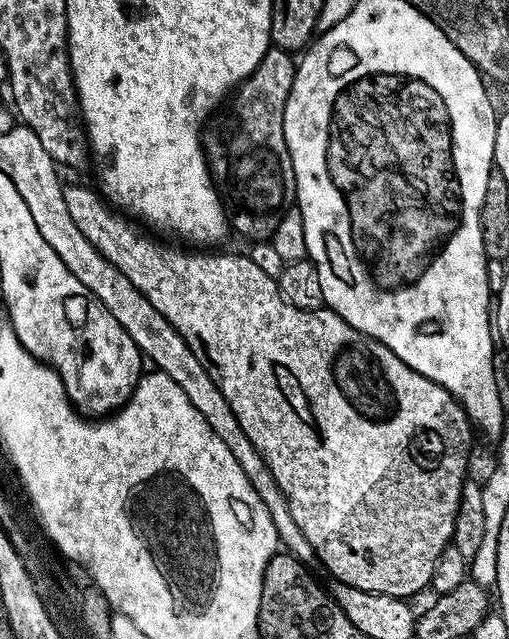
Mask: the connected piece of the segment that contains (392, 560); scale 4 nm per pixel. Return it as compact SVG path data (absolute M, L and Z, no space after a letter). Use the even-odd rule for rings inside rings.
M70 183L64 187L65 206L69 209L77 230L81 230L81 234L89 238L92 246L105 259L113 262L113 266L117 266L117 270L121 270L121 274L125 274L125 278L129 278L129 282L133 282L133 286L137 286L137 290L141 290L141 294L145 294L149 302L153 302L153 310L160 312L177 330L177 334L185 338L189 350L197 354L197 362L205 366L217 390L225 394L225 402L229 402L229 410L233 410L237 422L241 422L245 438L249 438L249 442L253 442L256 450L263 455L263 461L269 466L277 486L289 502L289 514L293 514L293 522L297 522L301 534L305 534L317 560L319 556L320 562L339 579L338 583L349 588L400 598L412 598L411 596L417 595L423 587L426 589L430 585L441 554L451 544L461 490L468 479L467 451L471 448L473 425L467 419L467 412L460 406L459 401L453 398L453 394L449 394L449 390L425 378L425 374L417 374L417 370L405 366L405 362L401 362L401 358L397 358L397 354L393 354L389 346L377 342L371 336L361 334L361 330L349 326L345 318L341 318L330 308L324 306L310 312L293 306L280 296L277 280L265 274L247 254L226 256L225 253L219 252L223 250L188 250L186 247L174 248L171 244L162 244L161 241L146 236L151 235L146 231L138 232L134 219L116 210L94 187L92 188Z

